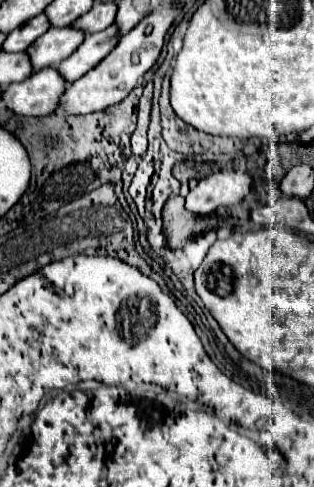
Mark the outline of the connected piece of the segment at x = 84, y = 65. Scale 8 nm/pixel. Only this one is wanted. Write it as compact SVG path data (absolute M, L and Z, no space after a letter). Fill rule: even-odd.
M109 26L103 32L85 36L85 40L75 50L75 54L71 54L67 60L63 60L63 64L57 66L59 74L63 76L67 84L79 80L91 68L95 68L111 52L111 48L115 48L117 42L119 42L119 36L117 36L115 26Z

